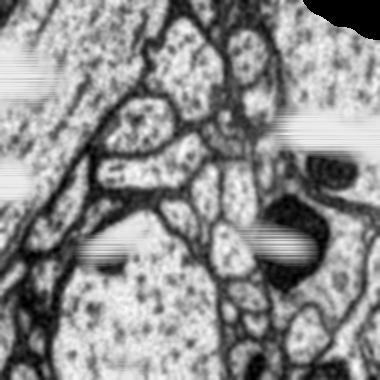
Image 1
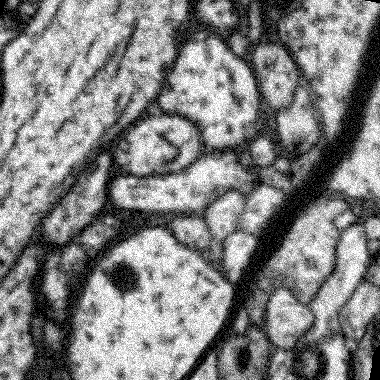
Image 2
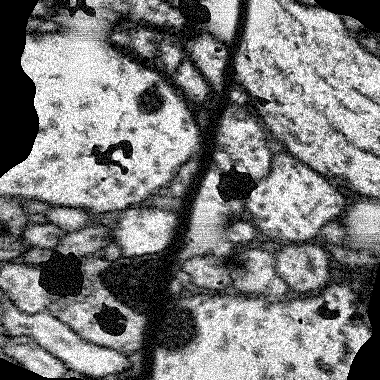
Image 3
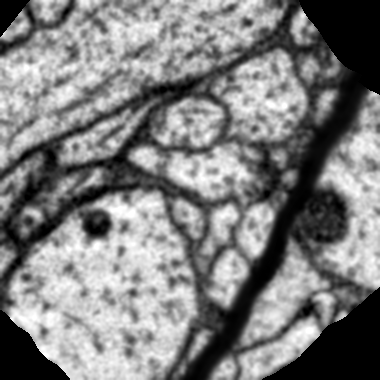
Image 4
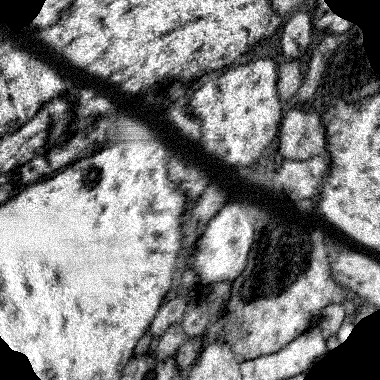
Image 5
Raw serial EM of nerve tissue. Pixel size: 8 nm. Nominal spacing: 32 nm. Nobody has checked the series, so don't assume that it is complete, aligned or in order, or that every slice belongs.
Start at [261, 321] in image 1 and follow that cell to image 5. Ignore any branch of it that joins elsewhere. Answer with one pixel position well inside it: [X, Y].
[173, 338]

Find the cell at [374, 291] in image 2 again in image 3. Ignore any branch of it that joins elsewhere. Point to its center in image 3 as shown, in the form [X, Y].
[41, 366]

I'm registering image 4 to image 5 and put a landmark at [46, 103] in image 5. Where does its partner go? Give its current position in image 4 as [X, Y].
[27, 152]

